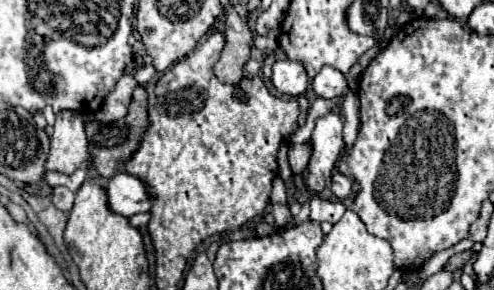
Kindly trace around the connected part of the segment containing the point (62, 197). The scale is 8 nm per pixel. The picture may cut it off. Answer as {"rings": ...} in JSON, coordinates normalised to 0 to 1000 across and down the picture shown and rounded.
{"rings":[[[111,645],[107,666],[103,666],[107,707],[111,707],[119,728],[132,728],[132,734],[140,734],[140,728],[148,721],[148,686],[152,686],[152,666],[140,659],[136,645]]]}

